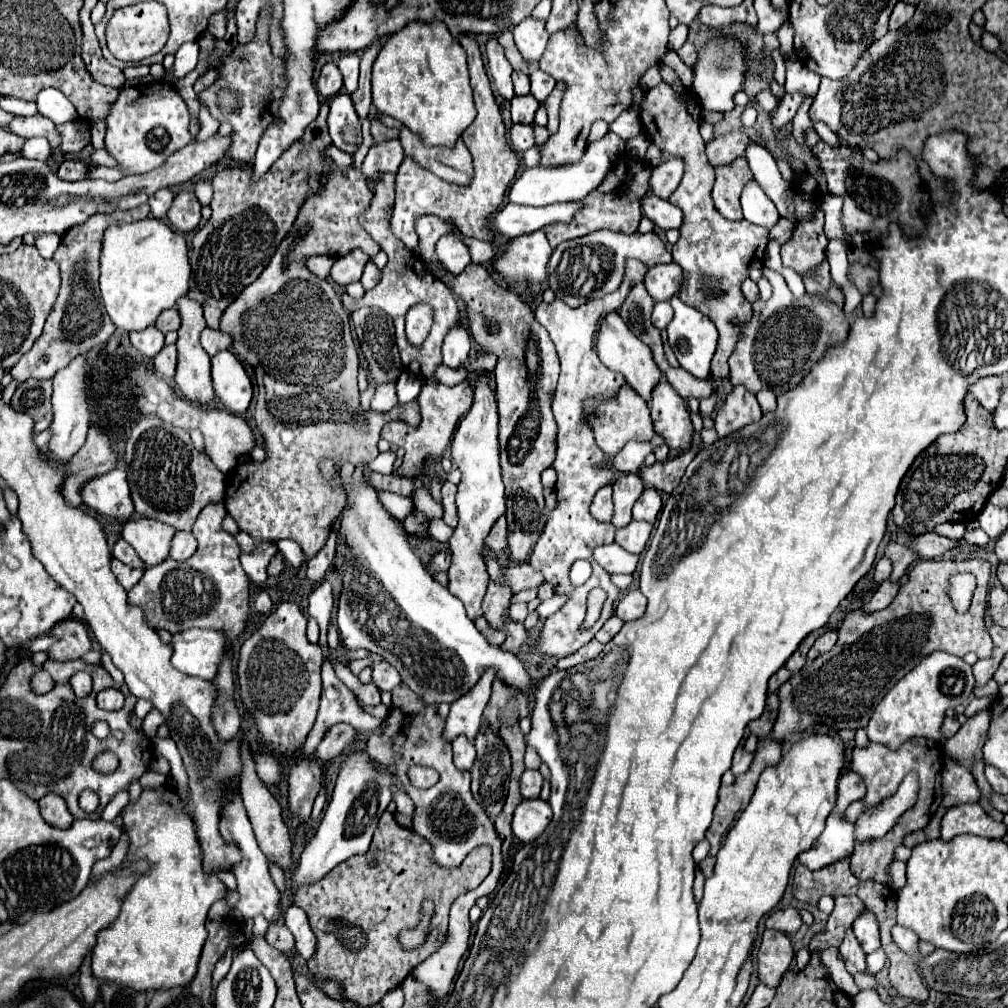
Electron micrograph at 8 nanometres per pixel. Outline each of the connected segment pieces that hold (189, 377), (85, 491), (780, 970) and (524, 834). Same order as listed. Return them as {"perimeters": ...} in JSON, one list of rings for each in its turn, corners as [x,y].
{"perimeters":[[[[180,298],[178,300],[178,312],[182,318],[182,326],[178,330],[178,366],[176,366],[176,386],[180,388],[182,396],[198,406],[208,406],[214,402],[214,388],[212,388],[212,380],[210,380],[210,356],[202,350],[200,346],[200,332],[206,328],[204,322],[204,314],[202,314],[202,304],[198,304],[196,300],[190,298]]],[[[124,468],[90,480],[82,488],[82,498],[84,504],[88,504],[100,514],[116,518],[120,524],[124,524],[134,512],[134,502],[130,498],[130,486]]],[[[766,930],[758,948],[758,980],[766,986],[776,988],[792,962],[794,950],[786,934]]],[[[542,798],[522,800],[512,816],[512,832],[518,840],[532,842],[546,830],[550,820],[552,820],[552,810],[548,802],[544,802]]]]}

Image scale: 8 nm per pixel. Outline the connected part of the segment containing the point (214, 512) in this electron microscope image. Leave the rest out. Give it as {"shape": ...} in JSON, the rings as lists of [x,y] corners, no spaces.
{"shape":[[[222,502],[218,504],[208,504],[198,520],[194,522],[192,532],[198,538],[198,550],[192,558],[178,562],[178,560],[164,560],[162,564],[156,564],[154,568],[146,568],[144,576],[138,580],[138,584],[128,592],[130,604],[142,606],[146,620],[150,626],[156,630],[168,630],[172,634],[188,630],[188,628],[212,628],[212,630],[222,630],[230,640],[238,638],[248,624],[250,618],[250,580],[244,574],[240,566],[240,546],[236,538],[228,532],[222,530],[222,520],[226,516],[226,508]]]}

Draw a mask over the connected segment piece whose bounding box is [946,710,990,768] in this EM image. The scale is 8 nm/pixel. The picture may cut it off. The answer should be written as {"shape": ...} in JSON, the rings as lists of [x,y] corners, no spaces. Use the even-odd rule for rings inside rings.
{"shape":[[[982,710],[968,718],[962,728],[948,738],[946,752],[950,752],[956,760],[962,760],[968,768],[974,760],[982,758],[982,746],[986,742],[986,732],[990,726],[990,710]]]}

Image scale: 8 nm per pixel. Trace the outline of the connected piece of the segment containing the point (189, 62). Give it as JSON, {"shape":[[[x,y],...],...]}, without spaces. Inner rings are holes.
{"shape":[[[188,42],[174,56],[176,56],[174,66],[168,70],[168,74],[172,76],[172,84],[182,80],[188,72],[192,72],[196,68],[196,62],[198,62],[198,44],[196,42]]]}

